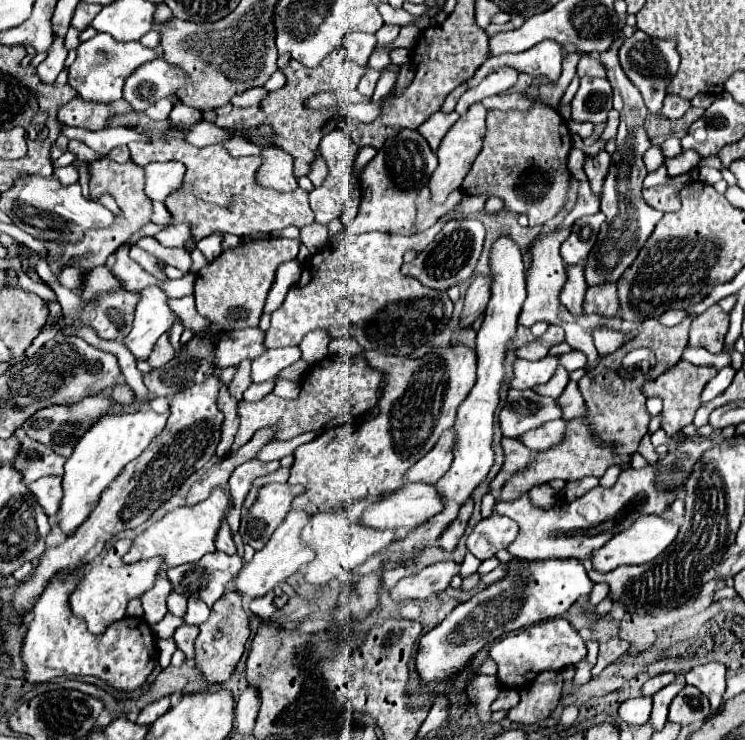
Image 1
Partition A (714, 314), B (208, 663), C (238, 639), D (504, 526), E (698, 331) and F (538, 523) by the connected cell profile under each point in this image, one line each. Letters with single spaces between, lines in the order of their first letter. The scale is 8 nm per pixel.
A E
B C
D
F

